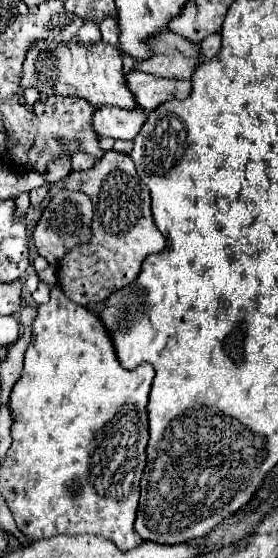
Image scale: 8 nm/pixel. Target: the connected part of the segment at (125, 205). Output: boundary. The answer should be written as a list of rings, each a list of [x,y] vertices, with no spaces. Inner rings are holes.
[[[105,151],[103,159],[85,171],[71,171],[65,189],[83,191],[89,195],[95,211],[93,239],[83,247],[75,247],[59,261],[57,281],[63,293],[79,305],[99,305],[107,297],[131,285],[139,273],[141,263],[151,253],[165,251],[165,237],[153,223],[151,199],[147,185],[139,179],[135,163],[129,155]]]

